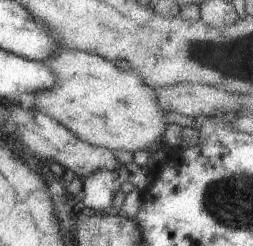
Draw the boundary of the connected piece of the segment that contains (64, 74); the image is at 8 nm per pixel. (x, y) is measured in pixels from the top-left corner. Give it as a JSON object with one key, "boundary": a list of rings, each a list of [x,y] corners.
{"boundary":[[[66,46],[60,51],[55,51],[48,61],[42,62],[59,77],[59,84],[52,91],[40,92],[35,97],[34,110],[46,113],[75,133],[82,141],[110,151],[120,150],[133,154],[162,142],[169,125],[165,120],[167,112],[160,107],[154,88],[147,86],[135,69],[123,70],[117,68],[112,61],[83,51],[68,49]]]}

